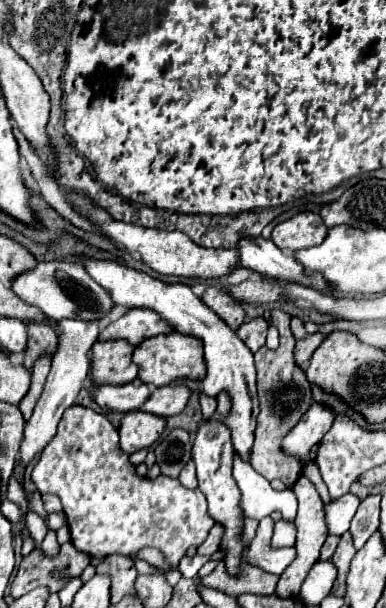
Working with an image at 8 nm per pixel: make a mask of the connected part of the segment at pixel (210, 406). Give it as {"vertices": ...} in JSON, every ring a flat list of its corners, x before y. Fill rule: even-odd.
{"vertices":[[201,392,199,401,201,405,203,419,204,420,210,419,216,411,216,407,217,407,216,399,209,397,205,395,203,392]]}

